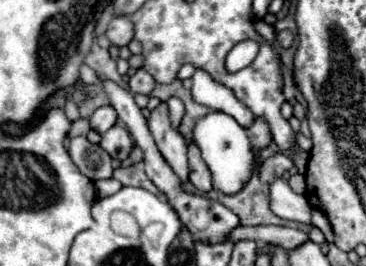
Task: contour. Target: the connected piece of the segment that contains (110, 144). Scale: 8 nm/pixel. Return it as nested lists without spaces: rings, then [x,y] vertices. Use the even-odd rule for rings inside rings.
[[[114,125],[112,129],[108,129],[104,135],[102,135],[102,141],[100,141],[100,147],[114,159],[118,161],[124,161],[130,151],[134,149],[134,141],[128,133],[128,129],[120,127],[120,125]]]

